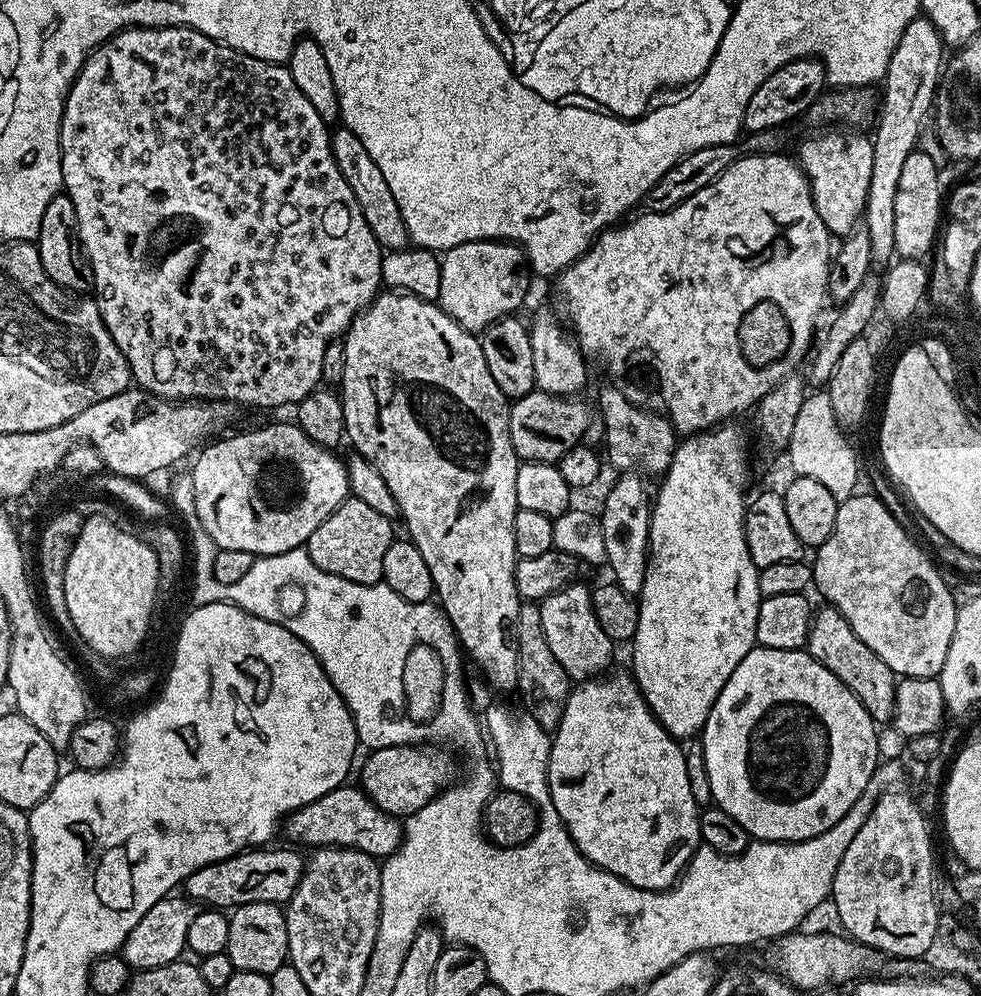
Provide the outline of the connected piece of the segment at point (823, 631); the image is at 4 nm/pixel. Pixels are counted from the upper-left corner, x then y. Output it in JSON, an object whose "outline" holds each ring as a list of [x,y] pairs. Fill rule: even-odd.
{"outline":[[[824,606],[821,612],[819,609],[813,615],[806,651],[818,662],[822,662],[822,666],[826,666],[826,670],[830,670],[830,674],[838,677],[860,699],[862,706],[869,712],[873,720],[877,722],[891,721],[894,702],[896,701],[898,677],[895,672],[890,670],[890,666],[886,666],[886,662],[882,662],[882,658],[878,658],[878,654],[874,654],[874,650],[870,650],[870,646],[866,646],[866,642],[862,642],[862,638],[858,638],[858,634],[854,634],[850,622],[846,622],[846,618],[837,608]]]}

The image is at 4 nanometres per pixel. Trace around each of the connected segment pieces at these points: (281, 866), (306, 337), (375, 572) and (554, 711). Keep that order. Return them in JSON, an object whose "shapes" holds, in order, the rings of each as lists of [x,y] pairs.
{"shapes":[[[[257,846],[194,870],[194,874],[185,878],[182,885],[187,899],[193,902],[202,900],[206,903],[203,905],[211,906],[216,910],[235,910],[240,905],[250,902],[287,905],[304,874],[306,860],[303,855],[300,857],[296,853],[299,851],[295,847],[272,847]]],[[[125,28],[116,33],[107,44],[96,49],[84,62],[84,69],[76,75],[76,81],[68,90],[68,97],[64,103],[62,126],[60,127],[60,161],[62,162],[63,191],[74,202],[74,214],[78,214],[78,230],[80,231],[80,247],[88,257],[88,264],[92,268],[92,283],[94,285],[94,299],[100,306],[100,317],[118,350],[124,353],[128,360],[128,369],[132,372],[132,379],[144,391],[161,396],[164,400],[173,402],[216,402],[212,400],[233,400],[236,404],[253,404],[256,408],[280,408],[283,404],[295,406],[302,398],[311,392],[317,391],[321,383],[322,354],[326,354],[326,346],[334,339],[343,337],[352,320],[359,316],[373,300],[376,299],[382,288],[380,275],[382,274],[382,249],[366,218],[362,218],[362,206],[358,206],[358,198],[354,198],[354,190],[346,182],[342,170],[334,162],[332,153],[332,137],[329,125],[310,106],[310,98],[298,90],[294,78],[288,73],[284,64],[271,64],[253,56],[242,54],[225,44],[218,44],[206,34],[195,32],[192,28]]],[[[349,498],[336,507],[334,514],[310,534],[308,557],[322,570],[346,578],[359,584],[379,584],[384,579],[382,558],[386,558],[386,550],[390,550],[394,539],[393,521],[387,516],[378,514],[378,510],[366,506],[366,502]]],[[[536,602],[521,603],[516,627],[516,649],[518,650],[518,678],[515,691],[520,692],[524,699],[523,711],[542,726],[549,734],[555,733],[556,727],[562,722],[562,714],[566,710],[568,696],[574,687],[568,679],[566,670],[558,658],[554,658],[550,646],[546,642],[546,630],[542,630],[542,614],[540,605]]]]}

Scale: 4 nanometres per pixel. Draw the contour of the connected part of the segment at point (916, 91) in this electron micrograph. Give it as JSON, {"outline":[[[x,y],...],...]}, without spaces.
{"outline":[[[927,18],[914,19],[910,26],[906,26],[882,81],[884,101],[879,101],[880,121],[876,124],[876,134],[871,137],[874,171],[870,173],[870,194],[862,217],[863,227],[870,238],[872,263],[876,266],[884,263],[887,265],[896,256],[894,198],[898,194],[898,177],[902,174],[906,158],[917,151],[919,134],[933,111],[936,85],[940,82],[942,65],[946,60],[944,52],[946,53],[946,45],[936,27]]]}

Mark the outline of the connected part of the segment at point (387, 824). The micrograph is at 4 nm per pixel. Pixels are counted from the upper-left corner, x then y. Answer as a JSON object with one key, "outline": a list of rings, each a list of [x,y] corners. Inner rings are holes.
{"outline":[[[341,786],[322,794],[314,802],[302,806],[283,821],[282,832],[289,836],[291,843],[312,844],[313,849],[325,846],[356,848],[377,858],[387,858],[400,847],[402,824],[395,816],[384,812],[359,787]]]}

